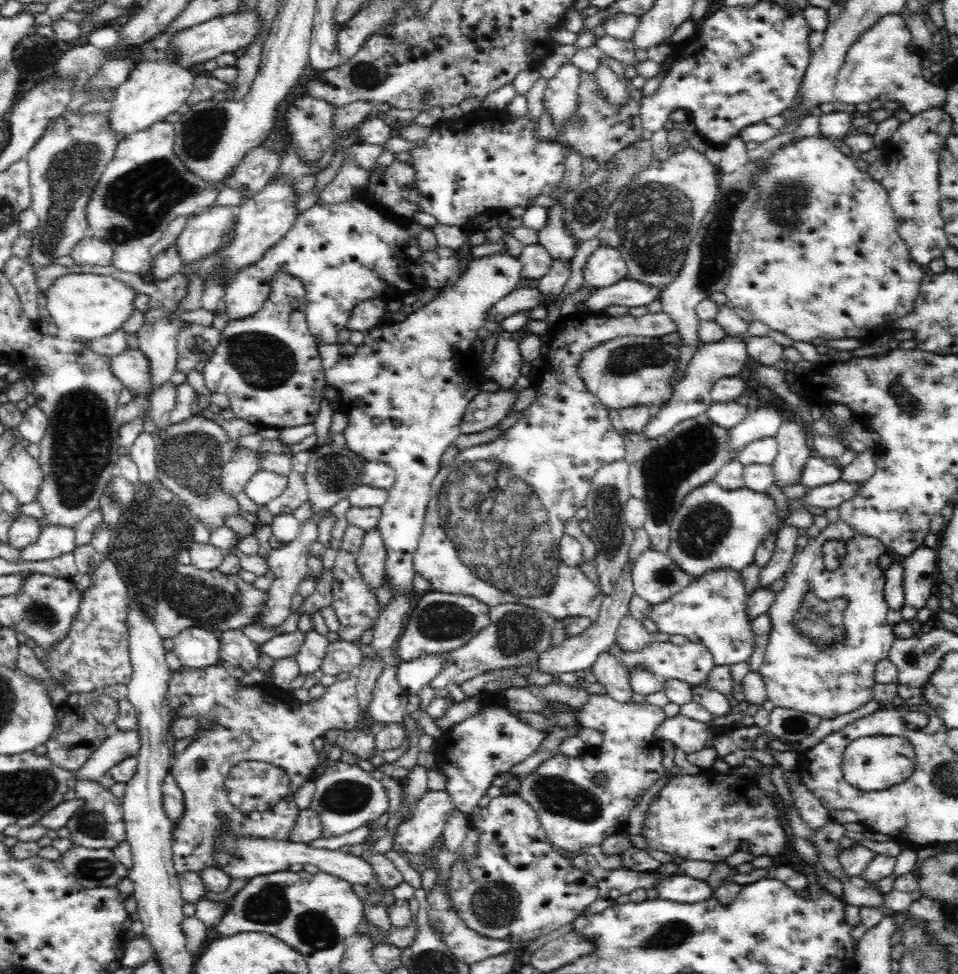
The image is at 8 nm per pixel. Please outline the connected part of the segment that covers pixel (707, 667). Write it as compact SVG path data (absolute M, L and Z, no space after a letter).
M652 641L642 650L631 653L622 651L622 649L614 643L608 651L610 654L613 654L627 669L641 666L650 672L653 672L664 681L668 678L674 678L692 686L698 686L701 683L704 683L706 681L706 676L708 676L711 670L716 666L711 652L706 648L706 646L701 644L701 642L688 641L681 645L674 645L669 641Z

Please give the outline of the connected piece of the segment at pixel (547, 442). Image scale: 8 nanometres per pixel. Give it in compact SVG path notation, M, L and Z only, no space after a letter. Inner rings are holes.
M573 311L567 317L561 316L549 327L549 331L550 341L548 342L548 353L545 359L550 361L550 370L546 370L545 374L538 373L538 380L536 382L538 397L523 411L522 418L504 430L503 435L494 440L494 442L487 442L486 444L471 446L470 448L461 450L452 462L442 465L434 477L431 485L431 497L426 508L424 522L422 522L422 532L420 532L420 538L418 538L416 544L416 552L413 556L413 565L415 572L422 575L422 578L425 578L429 582L430 588L434 592L474 597L478 601L486 603L489 607L498 606L506 602L515 602L516 604L525 604L530 608L544 610L550 616L557 618L558 621L566 618L566 616L578 616L586 617L593 623L598 620L603 594L600 592L597 584L590 581L578 567L564 564L564 561L559 558L556 544L564 536L564 522L566 522L566 518L574 517L576 510L585 505L584 500L586 500L591 488L591 478L594 476L594 472L608 462L625 458L626 447L622 434L614 429L610 419L608 419L606 407L598 397L588 390L588 387L584 384L582 378L580 378L578 365L582 362L582 358L584 358L586 352L590 352L590 350L594 350L594 348L598 348L598 346L602 346L602 344L612 341L614 338L622 336L657 338L658 336L664 336L664 334L676 331L676 325L670 318L670 315L667 315L664 311L645 313L642 316L636 317L627 313L624 316L614 318L602 317L600 313L595 312L579 314Z

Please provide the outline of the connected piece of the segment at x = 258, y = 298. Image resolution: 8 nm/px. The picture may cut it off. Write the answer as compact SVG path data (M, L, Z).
M358 196L352 197L348 202L342 202L342 204L334 204L334 206L329 206L328 204L314 204L314 206L310 207L309 210L306 210L304 214L300 214L297 216L294 225L286 232L286 235L276 244L272 246L270 250L262 256L262 259L255 262L254 266L248 266L248 268L244 268L244 270L240 270L236 276L234 276L234 280L230 282L230 286L225 288L225 296L223 297L223 302L225 308L227 309L227 315L229 320L236 320L236 318L246 318L246 316L252 316L260 306L262 306L262 302L268 298L270 295L270 286L268 282L270 282L270 278L274 273L278 273L279 271L284 271L287 274L290 274L302 281L305 287L305 299L306 299L306 310L305 310L305 319L306 324L308 325L308 330L310 334L313 336L313 340L317 346L330 346L330 344L337 344L337 332L340 332L343 328L345 328L346 322L348 322L348 318L350 318L350 310L356 306L357 302L362 302L362 300L366 300L366 298L380 298L386 302L392 301L396 298L401 298L406 296L406 294L416 295L423 288L434 288L434 290L442 291L447 287L453 286L460 277L460 274L463 271L466 271L469 268L469 263L473 260L472 258L464 258L464 260L458 260L458 252L456 250L447 250L446 248L437 248L434 252L426 252L423 254L417 246L417 236L413 238L408 229L408 225L412 221L410 218L398 217L392 213L388 213L388 211L383 212L382 209L378 206L378 203L372 198L373 202L365 202L364 199L359 198Z

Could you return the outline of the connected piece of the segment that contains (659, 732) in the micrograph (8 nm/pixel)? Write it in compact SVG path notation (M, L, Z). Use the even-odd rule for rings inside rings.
M680 714L674 718L665 718L654 732L656 741L672 741L686 755L704 749L711 737L713 737L712 730L706 724L690 720Z

